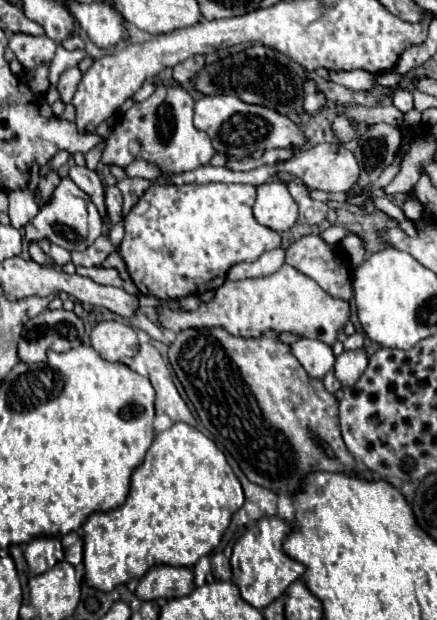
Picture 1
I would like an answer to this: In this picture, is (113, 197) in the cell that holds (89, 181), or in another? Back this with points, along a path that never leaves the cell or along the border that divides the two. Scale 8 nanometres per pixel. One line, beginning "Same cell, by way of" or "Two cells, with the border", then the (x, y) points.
Two cells, with the border (105, 188), (105, 203), (107, 206), (107, 213), (109, 219), (115, 225)

